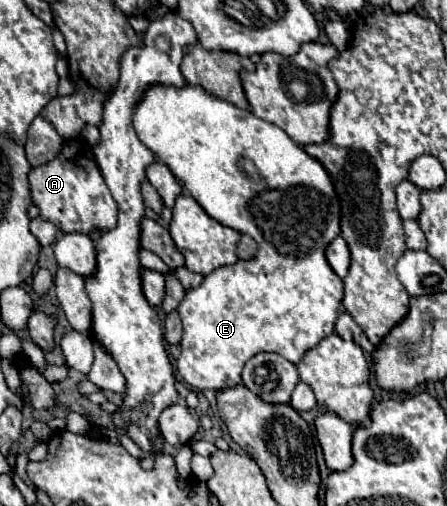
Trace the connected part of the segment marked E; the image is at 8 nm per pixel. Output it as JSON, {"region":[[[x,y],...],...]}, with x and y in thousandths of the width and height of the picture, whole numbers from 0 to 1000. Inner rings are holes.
{"region":[[[432,166],[329,170],[298,213],[298,253],[477,435],[557,462],[579,482],[570,510],[477,534],[445,569],[418,573],[400,601],[409,668],[396,731],[409,751],[445,771],[503,771],[544,759],[539,731],[575,696],[615,696],[664,719],[687,688],[745,656],[767,593],[767,557],[727,514],[732,482],[758,462],[758,399],[718,320],[696,312],[615,245]]]}

